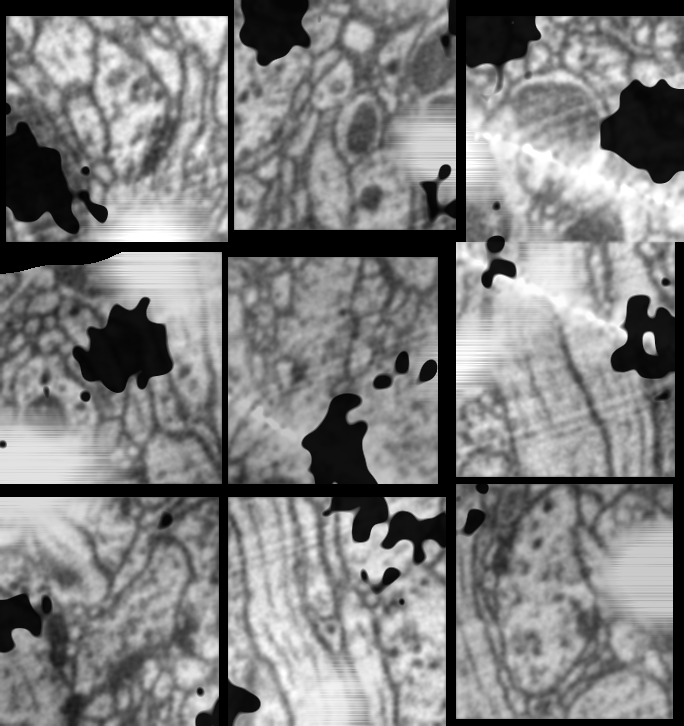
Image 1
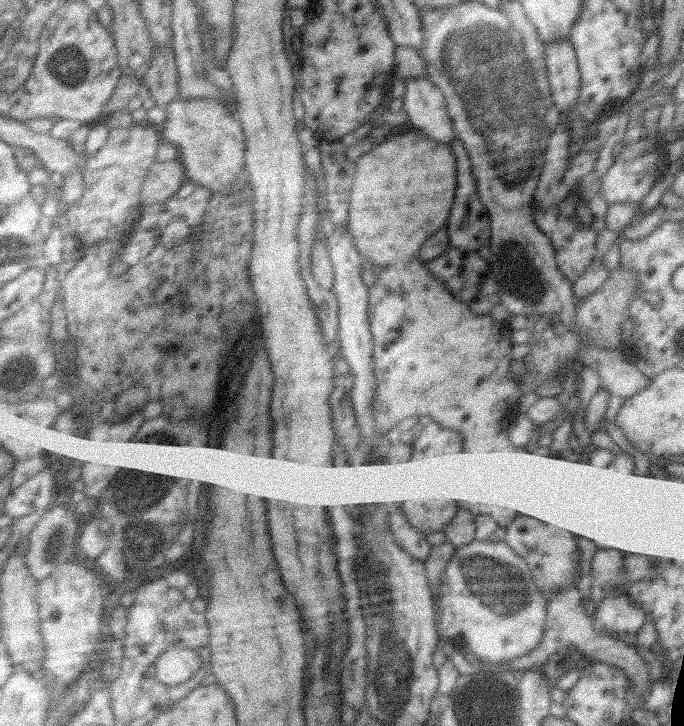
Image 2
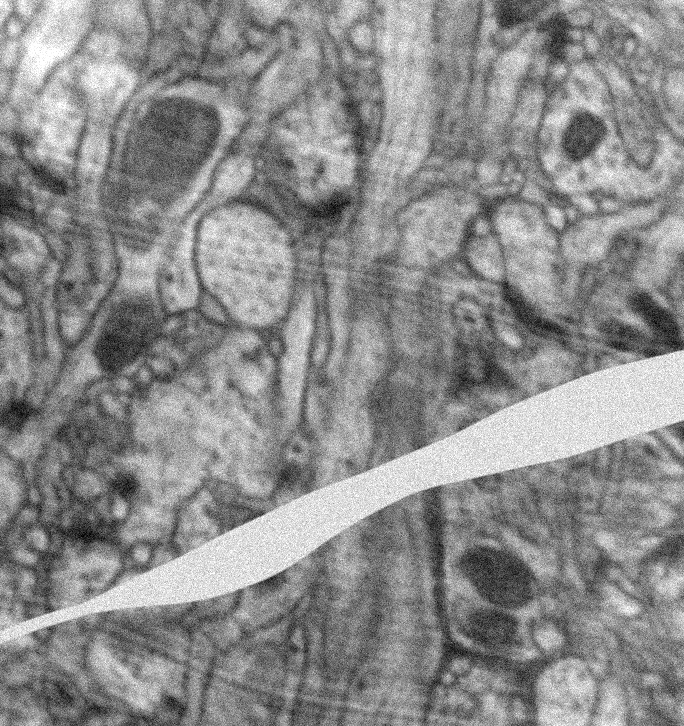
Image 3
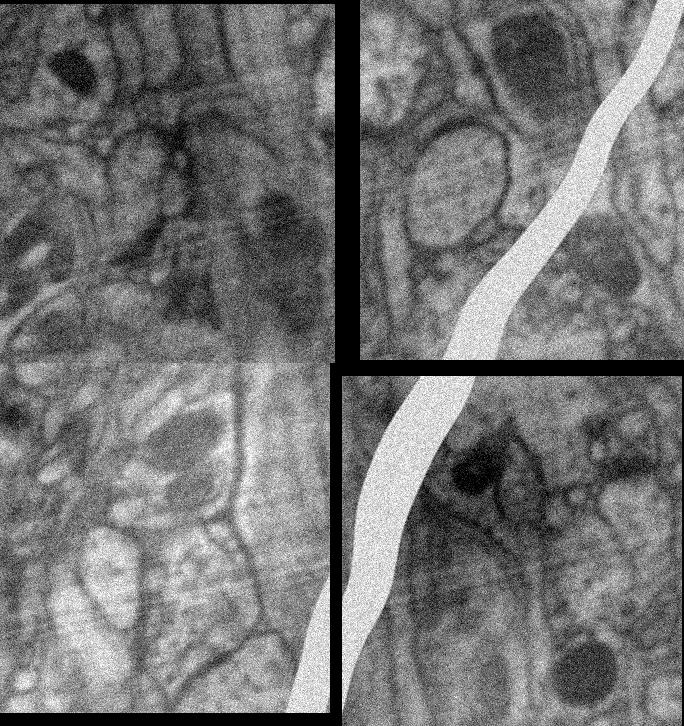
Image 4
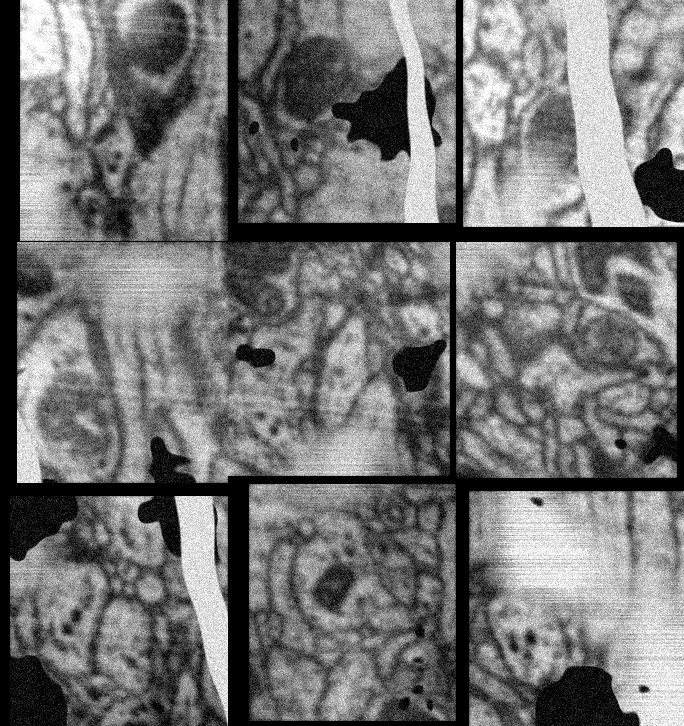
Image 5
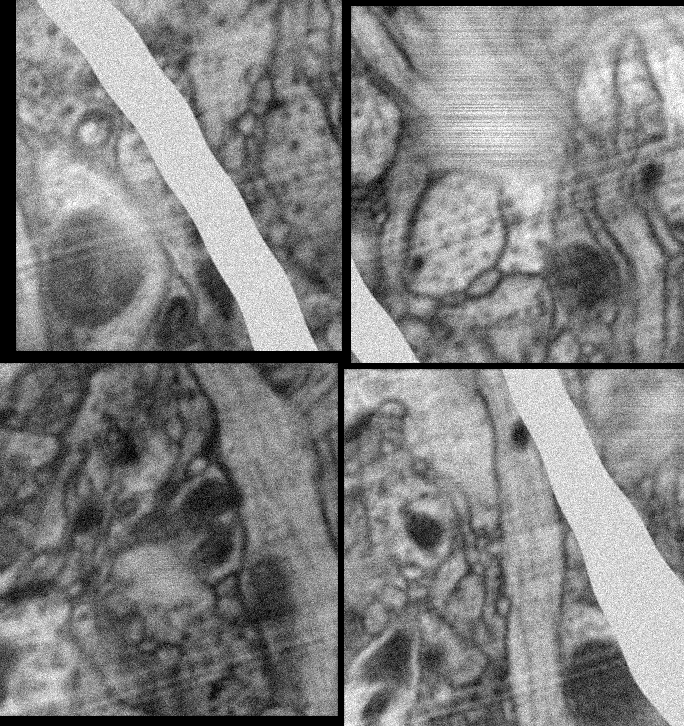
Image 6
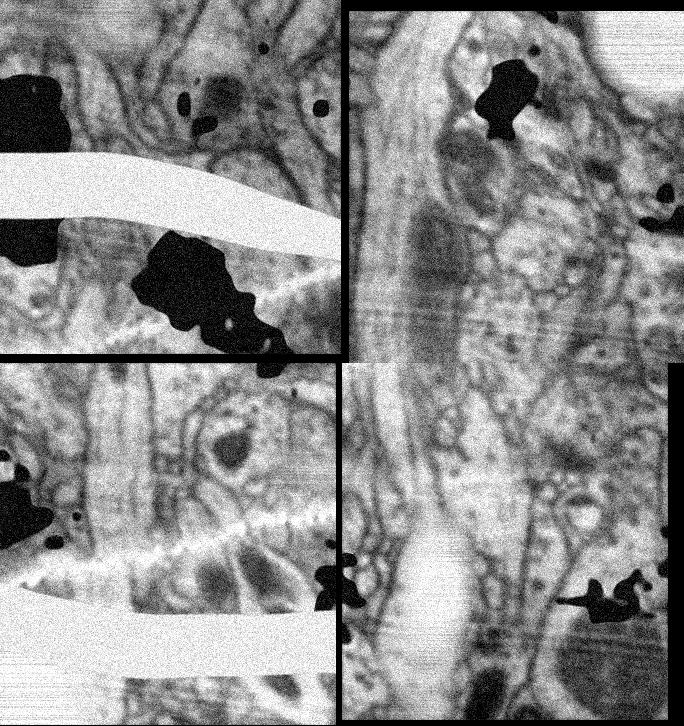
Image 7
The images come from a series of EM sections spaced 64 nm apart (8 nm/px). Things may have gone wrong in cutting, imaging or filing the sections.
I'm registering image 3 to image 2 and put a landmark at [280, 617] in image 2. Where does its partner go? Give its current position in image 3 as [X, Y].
[358, 704]

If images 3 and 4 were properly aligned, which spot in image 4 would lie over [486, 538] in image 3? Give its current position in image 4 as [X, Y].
[193, 404]

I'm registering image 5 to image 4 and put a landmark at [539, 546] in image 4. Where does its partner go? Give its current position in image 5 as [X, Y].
[174, 617]

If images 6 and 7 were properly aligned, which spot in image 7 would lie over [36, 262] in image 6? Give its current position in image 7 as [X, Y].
[355, 308]

